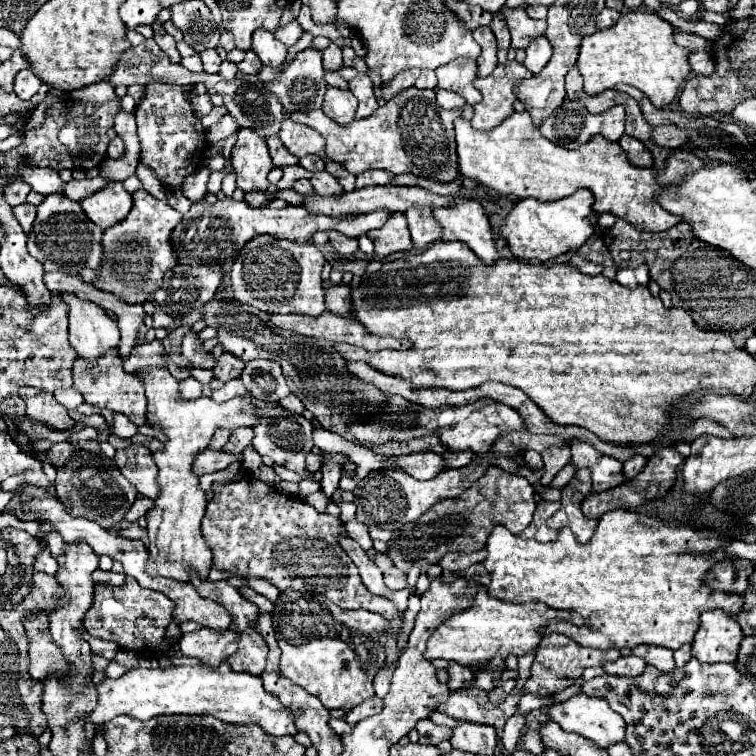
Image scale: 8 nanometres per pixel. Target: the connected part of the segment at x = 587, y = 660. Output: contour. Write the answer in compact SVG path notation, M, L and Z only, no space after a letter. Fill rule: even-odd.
M550 633L538 645L538 653L536 653L534 665L530 669L530 677L526 679L526 683L522 687L522 693L532 693L538 697L550 697L558 691L570 687L578 677L582 677L586 667L602 667L602 665L606 665L618 657L620 657L620 651L616 651L616 649L608 649L608 651L590 649L590 647L578 645L576 641L568 639L566 635Z

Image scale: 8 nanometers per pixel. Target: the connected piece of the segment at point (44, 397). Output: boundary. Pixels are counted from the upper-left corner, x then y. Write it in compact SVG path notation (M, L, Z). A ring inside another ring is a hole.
M24 387L20 389L20 397L26 401L26 415L44 423L46 427L60 431L74 427L74 419L68 415L68 409L62 407L52 393Z

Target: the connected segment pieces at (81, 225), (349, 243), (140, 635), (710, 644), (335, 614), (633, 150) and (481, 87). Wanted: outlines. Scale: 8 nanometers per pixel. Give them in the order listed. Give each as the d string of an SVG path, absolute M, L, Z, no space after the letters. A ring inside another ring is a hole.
M56 193L48 195L44 203L38 205L34 227L28 233L28 253L44 265L44 271L58 271L58 263L60 269L68 273L78 273L84 267L96 271L100 269L100 263L104 259L104 249L100 247L100 241L102 229L86 217L80 203Z
M326 231L328 237L330 237L330 243L334 245L334 249L340 253L340 255L354 255L358 251L358 239L350 239L346 235L342 235L340 231Z
M130 576L124 585L96 585L94 589L94 603L84 617L84 627L92 637L114 641L122 649L130 649L142 655L163 653L168 645L166 629L172 621L172 611L176 603L160 591L143 588ZM146 654L146 655L145 655Z
M722 609L700 615L700 629L692 643L692 655L702 663L736 661L744 633L736 617L728 617Z
M284 591L284 593L280 593L278 601L274 603L272 617L274 617L278 647L282 649L280 671L294 685L302 687L310 695L316 695L326 709L350 711L352 707L374 697L372 679L382 669L384 659L386 659L384 649L378 645L378 637L386 629L386 623L388 623L382 615L376 615L366 609L358 609L358 611L340 609L324 595L314 599L314 597L296 593L296 591Z
M624 135L618 143L620 143L620 147L626 151L628 161L630 161L632 165L636 165L636 167L652 167L652 165L654 165L652 153L650 153L638 139L634 139L634 137L630 137L630 135Z
M506 61L498 65L488 77L478 77L474 87L482 93L482 101L474 107L472 127L476 129L492 129L506 117L514 113L514 85L532 77L532 73L518 61Z

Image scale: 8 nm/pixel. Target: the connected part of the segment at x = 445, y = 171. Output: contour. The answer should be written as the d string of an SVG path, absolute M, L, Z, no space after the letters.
M408 87L386 101L386 105L378 107L372 117L354 119L348 125L332 121L322 111L292 113L290 117L296 123L316 129L326 139L326 157L344 165L352 175L364 173L368 169L386 169L394 175L412 173L448 183L452 179L458 179L452 123L460 115L460 109L442 109L436 103L436 95L432 89Z

